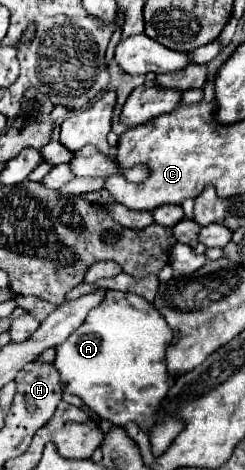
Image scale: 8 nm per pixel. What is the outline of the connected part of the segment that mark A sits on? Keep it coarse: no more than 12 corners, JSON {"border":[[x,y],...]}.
{"border":[[110,291],[60,345],[66,393],[114,425],[154,417],[170,327]]}

